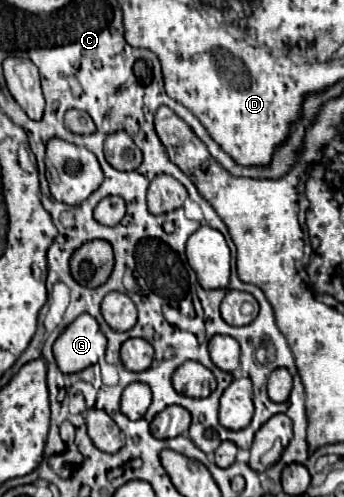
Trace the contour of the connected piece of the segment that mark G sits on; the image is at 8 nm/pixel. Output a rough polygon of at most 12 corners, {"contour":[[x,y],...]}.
{"contour":[[81,314],[55,340],[63,374],[105,356],[107,338],[97,320]]}

